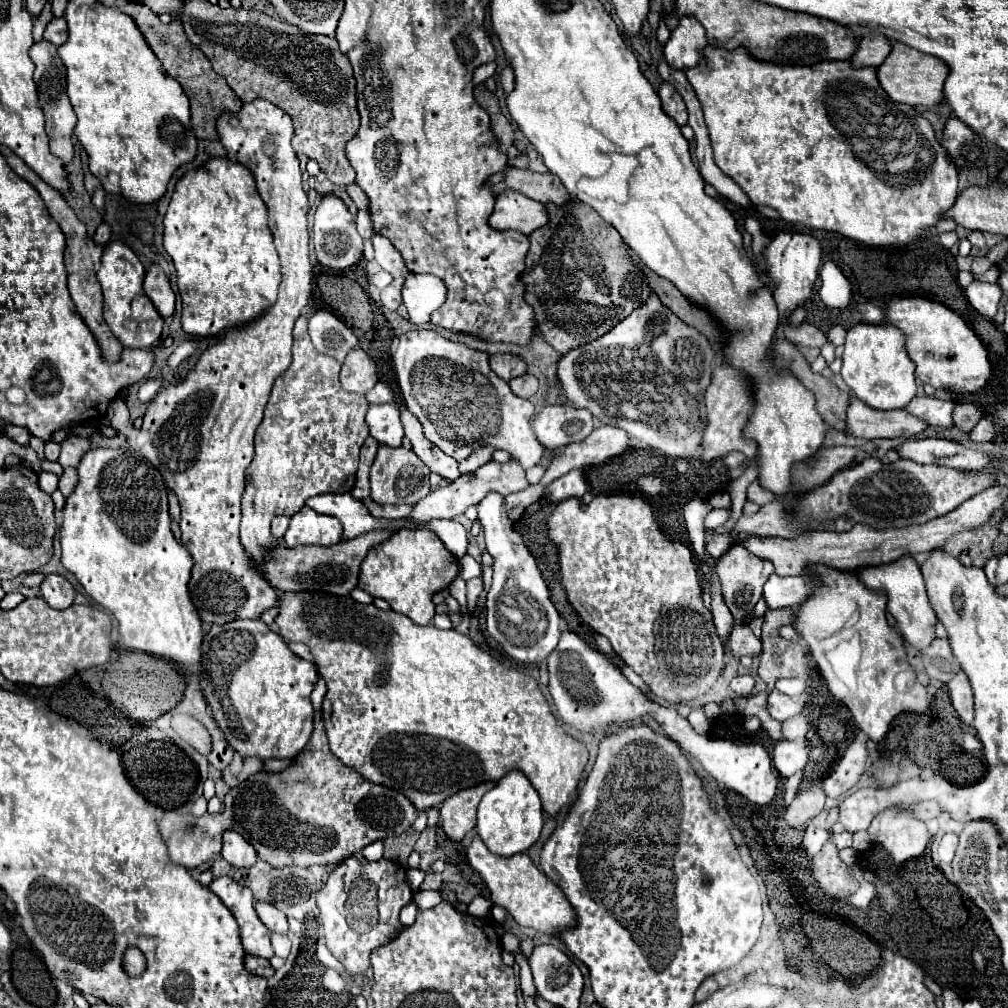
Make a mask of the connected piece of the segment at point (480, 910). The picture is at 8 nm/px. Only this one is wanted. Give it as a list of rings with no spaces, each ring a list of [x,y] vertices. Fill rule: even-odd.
[[[475,897],[475,899],[469,903],[467,913],[473,915],[473,917],[487,917],[491,905],[493,905],[491,899],[487,899],[487,897]]]

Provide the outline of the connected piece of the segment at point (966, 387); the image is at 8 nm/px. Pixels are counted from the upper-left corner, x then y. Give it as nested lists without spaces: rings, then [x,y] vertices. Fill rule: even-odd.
[[[893,297],[887,303],[887,321],[903,331],[905,349],[917,365],[919,381],[935,389],[953,389],[957,393],[973,393],[981,389],[991,377],[991,363],[987,351],[965,321],[941,303],[923,297]]]

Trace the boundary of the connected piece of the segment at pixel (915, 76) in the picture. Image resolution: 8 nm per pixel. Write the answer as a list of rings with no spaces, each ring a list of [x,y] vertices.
[[[893,43],[889,57],[877,71],[881,87],[893,101],[905,103],[911,107],[927,107],[927,109],[933,109],[935,105],[945,101],[943,83],[945,83],[947,75],[949,75],[949,67],[941,59],[937,59],[933,55],[925,55],[907,45],[901,45],[901,43]]]

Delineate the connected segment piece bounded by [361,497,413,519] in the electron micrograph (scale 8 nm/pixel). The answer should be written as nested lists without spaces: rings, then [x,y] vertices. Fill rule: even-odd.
[[[363,497],[361,499],[363,501],[363,505],[367,507],[367,511],[369,511],[369,515],[373,515],[373,517],[377,517],[377,519],[403,519],[403,517],[407,517],[409,513],[411,513],[411,505],[379,505],[379,503],[375,503],[373,499],[369,499],[369,497]]]

